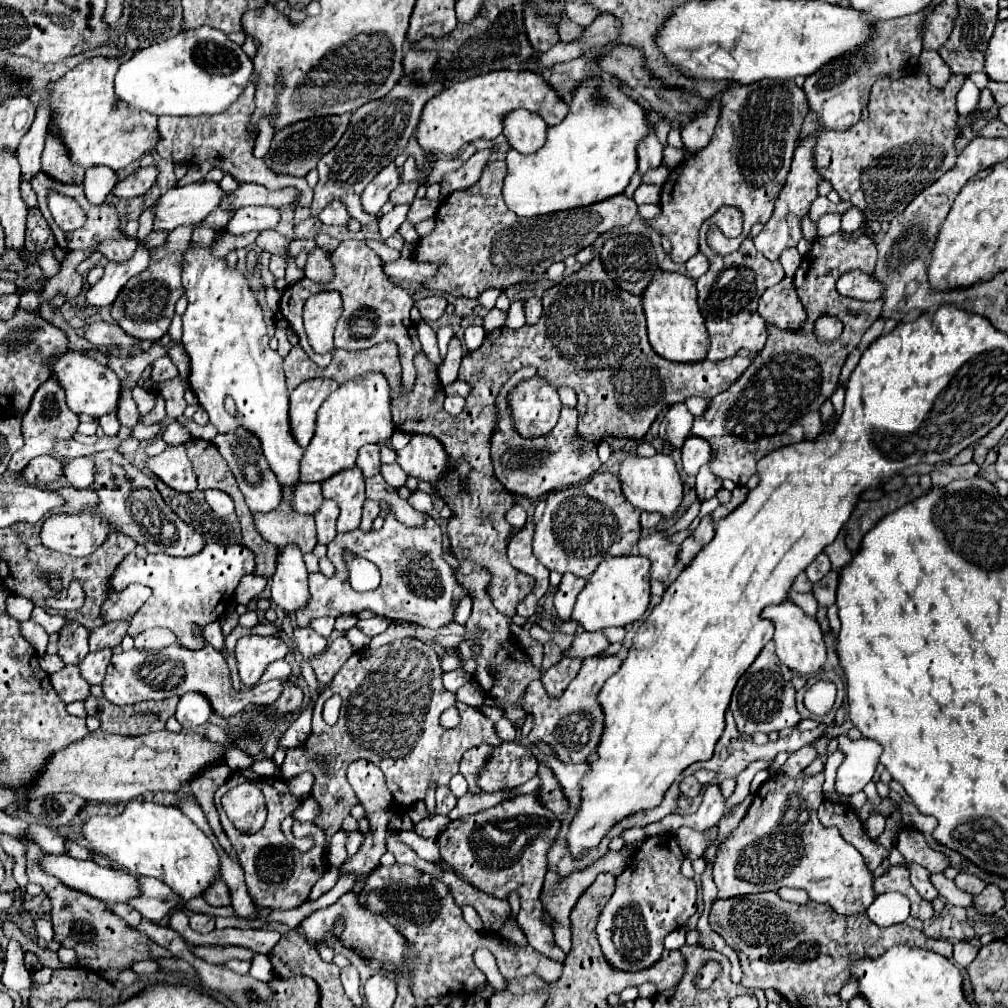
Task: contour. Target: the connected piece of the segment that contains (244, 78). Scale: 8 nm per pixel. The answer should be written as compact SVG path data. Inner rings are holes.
M201 26L197 30L183 30L177 36L139 50L131 60L121 64L115 74L115 92L131 108L147 110L155 116L215 116L225 112L245 90L253 74L253 60L243 48L229 40L229 36L217 28Z

